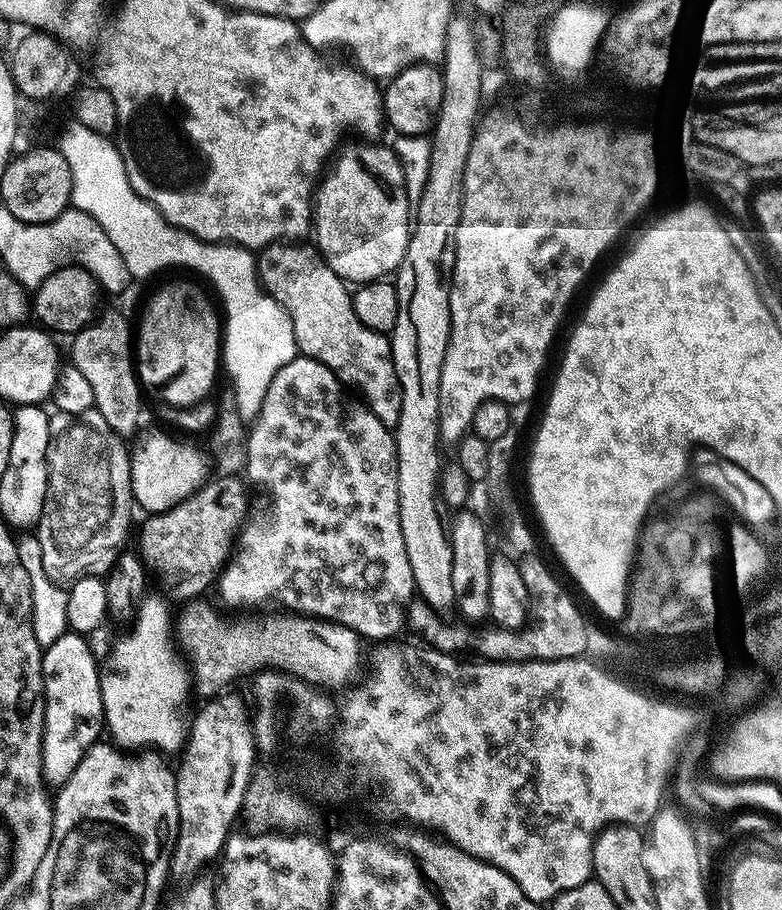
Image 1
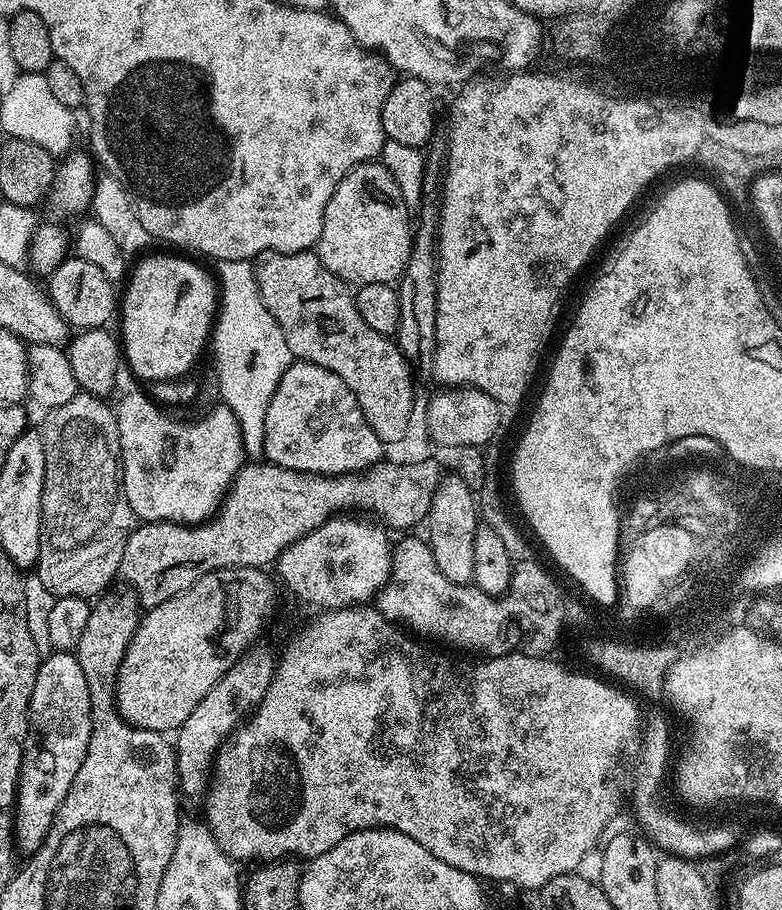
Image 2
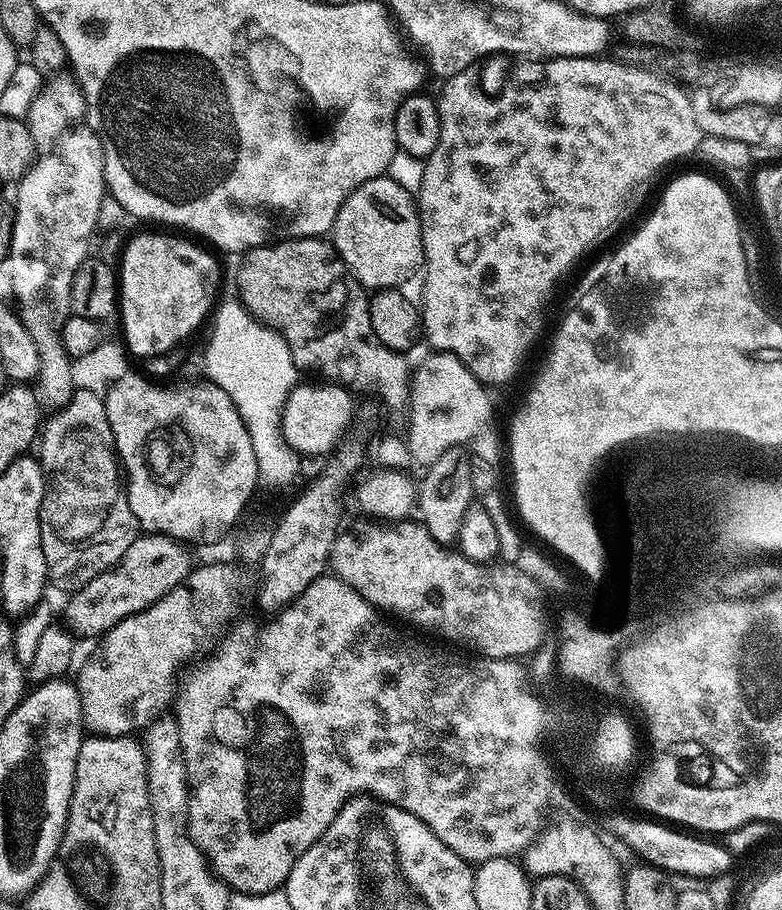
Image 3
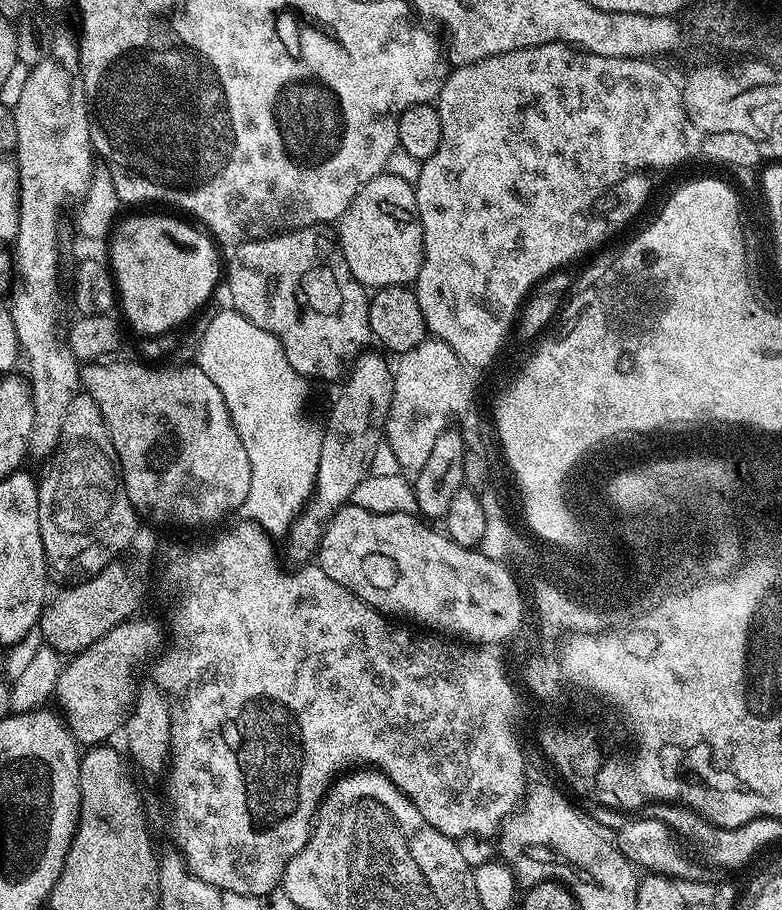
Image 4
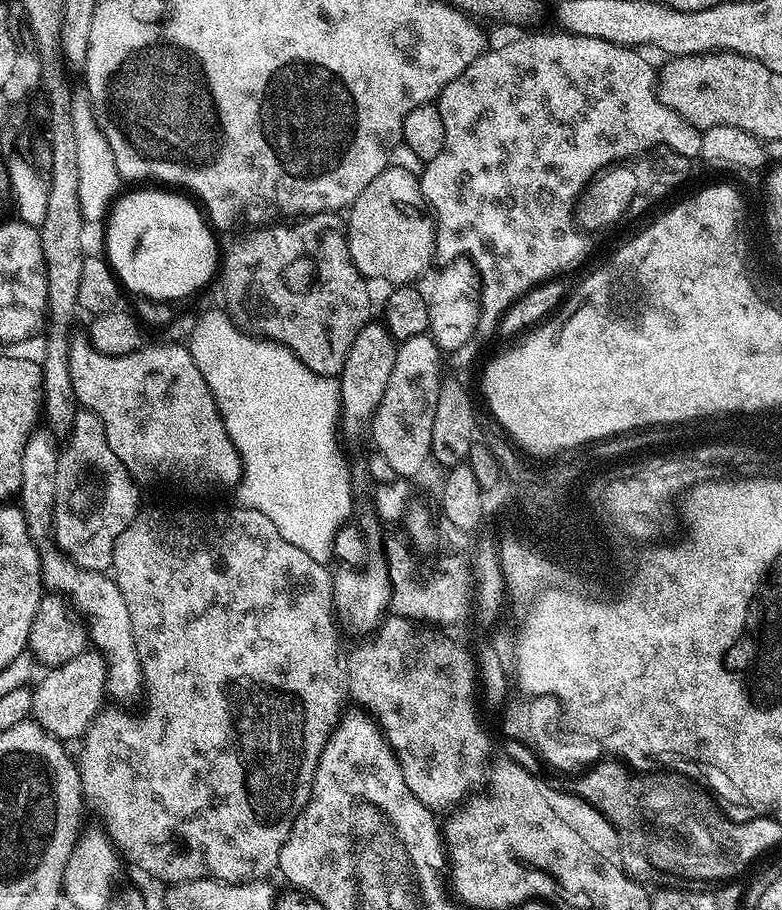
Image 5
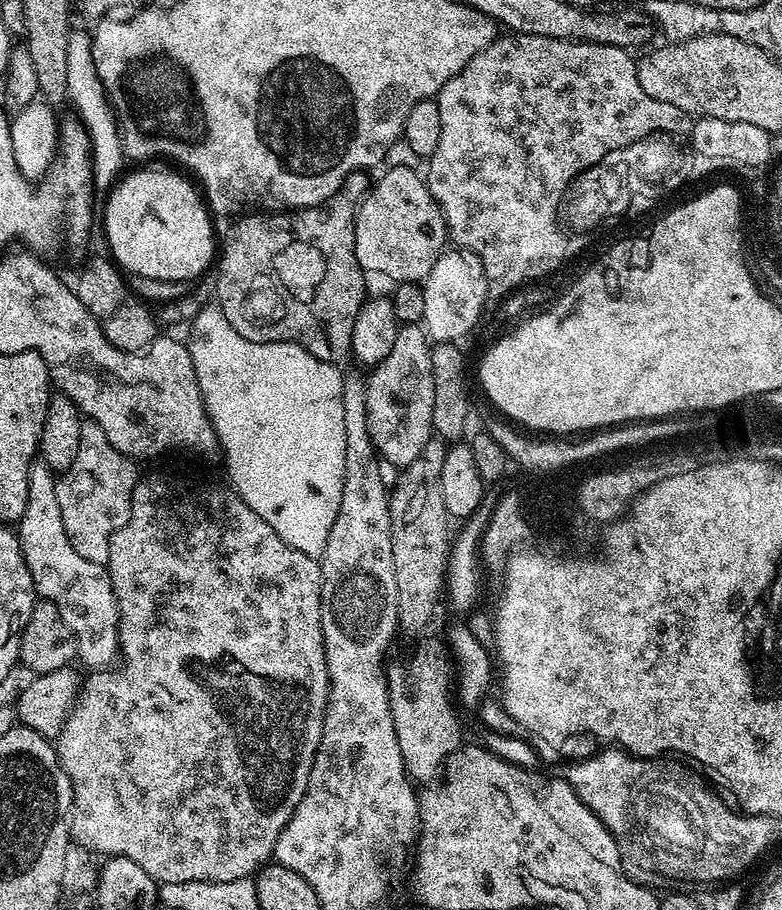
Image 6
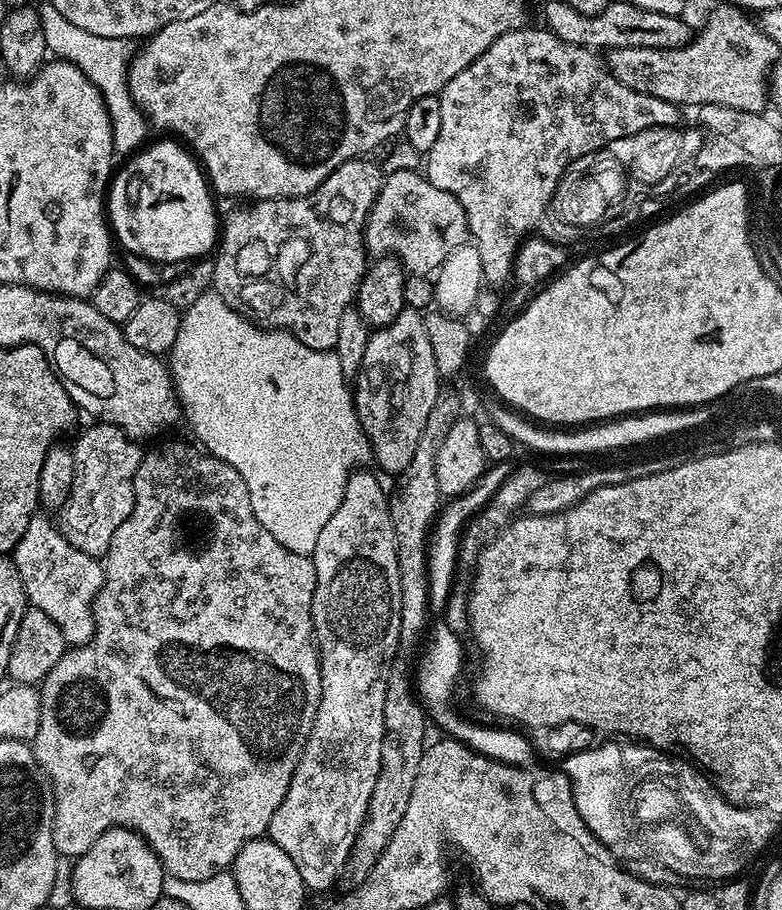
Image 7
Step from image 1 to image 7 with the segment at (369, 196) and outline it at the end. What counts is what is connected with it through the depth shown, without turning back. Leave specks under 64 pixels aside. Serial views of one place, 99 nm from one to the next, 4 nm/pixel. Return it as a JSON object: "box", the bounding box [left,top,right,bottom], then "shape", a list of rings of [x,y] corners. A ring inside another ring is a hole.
{"box":[364,170,469,274],"shape":[[[398,170],[385,175],[364,229],[364,243],[373,257],[394,254],[409,273],[432,274],[469,240],[466,210],[462,210],[462,202],[454,194],[438,190],[427,175],[416,170]]]}

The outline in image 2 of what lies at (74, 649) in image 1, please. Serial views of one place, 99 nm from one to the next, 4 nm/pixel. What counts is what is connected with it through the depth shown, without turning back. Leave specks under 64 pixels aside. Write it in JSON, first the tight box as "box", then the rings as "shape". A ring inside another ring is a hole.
{"box":[14,651,91,854],"shape":[[[71,651],[45,655],[28,707],[28,741],[24,744],[20,785],[16,787],[14,843],[21,853],[31,854],[42,846],[58,806],[62,806],[74,778],[78,778],[91,729],[90,690],[86,690],[86,678],[82,666],[78,666],[78,658]]]}

